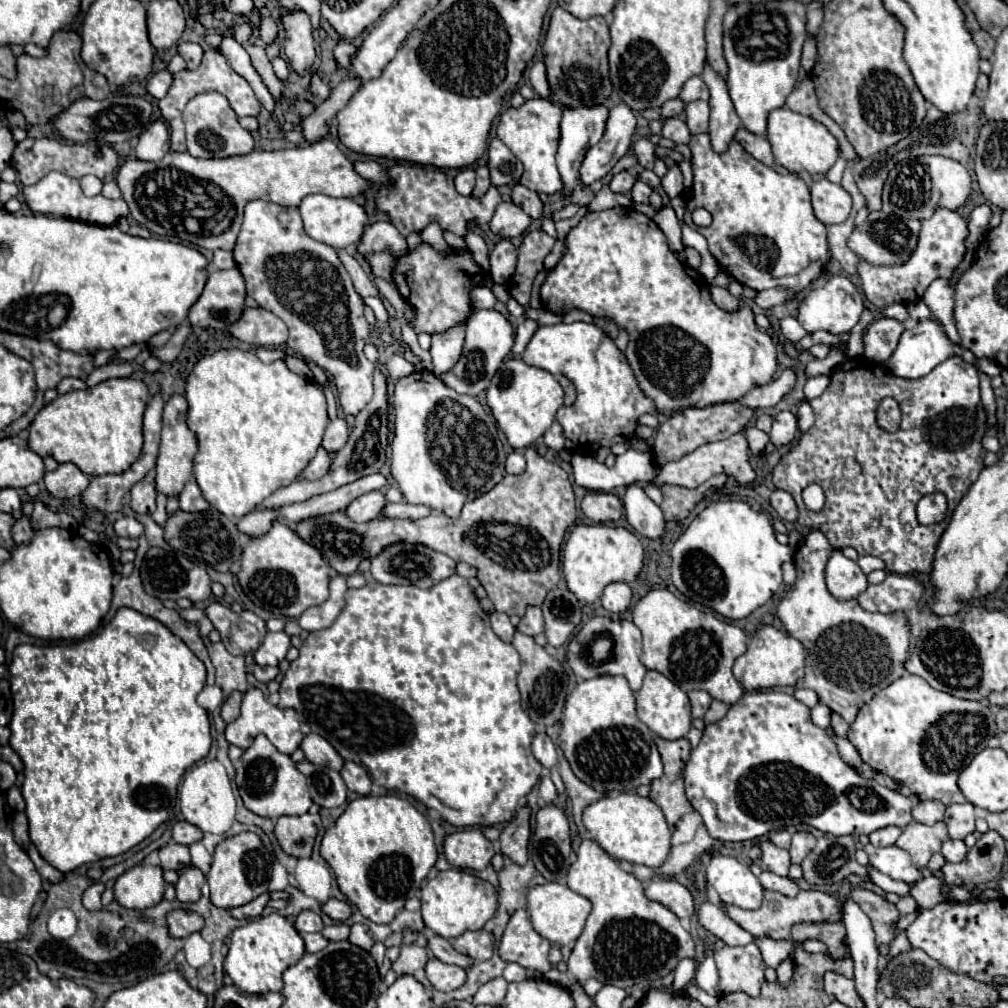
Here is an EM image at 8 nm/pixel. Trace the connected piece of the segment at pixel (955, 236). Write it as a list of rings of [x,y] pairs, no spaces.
[[[937,209],[931,219],[921,221],[921,233],[915,247],[915,253],[903,265],[871,265],[867,261],[859,261],[859,277],[861,289],[865,297],[875,307],[885,307],[891,303],[911,303],[923,297],[925,289],[937,277],[949,277],[955,267],[961,263],[965,255],[965,239],[967,239],[967,221],[951,209]]]

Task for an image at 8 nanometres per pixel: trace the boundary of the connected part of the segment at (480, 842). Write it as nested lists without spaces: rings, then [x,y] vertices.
[[[463,829],[447,835],[443,849],[453,867],[471,871],[485,869],[495,855],[493,843],[479,829]]]

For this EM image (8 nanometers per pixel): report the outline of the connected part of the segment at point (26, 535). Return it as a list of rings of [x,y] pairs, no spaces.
[[[29,517],[17,519],[17,523],[11,529],[11,535],[13,535],[13,541],[15,543],[29,543],[33,539],[33,535],[35,535],[35,529],[31,527]]]

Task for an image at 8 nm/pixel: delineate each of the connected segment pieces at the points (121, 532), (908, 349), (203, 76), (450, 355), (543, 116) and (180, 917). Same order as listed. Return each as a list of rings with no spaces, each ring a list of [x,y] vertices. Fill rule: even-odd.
[[[119,517],[113,527],[115,527],[115,533],[119,537],[137,539],[139,535],[143,535],[143,525],[135,517]]]
[[[923,319],[923,321],[917,321],[915,327],[911,329],[905,329],[901,339],[899,339],[899,345],[895,349],[895,353],[887,359],[887,367],[897,375],[897,377],[905,377],[905,379],[919,379],[919,377],[925,377],[933,367],[937,367],[941,361],[949,359],[949,357],[961,357],[963,361],[967,361],[969,365],[975,365],[981,373],[989,375],[989,377],[995,377],[995,375],[1001,375],[1001,367],[995,365],[995,361],[987,361],[987,359],[977,359],[969,349],[963,349],[961,345],[955,345],[943,325],[937,321],[937,319]]]
[[[215,49],[205,51],[201,65],[199,65],[197,69],[193,69],[193,71],[183,69],[183,71],[175,73],[175,75],[173,75],[173,83],[171,83],[167,95],[165,95],[163,99],[159,99],[161,119],[169,125],[169,131],[171,131],[171,143],[169,143],[169,149],[171,149],[171,151],[185,151],[185,149],[187,149],[187,147],[183,145],[183,121],[181,121],[181,111],[185,109],[187,101],[189,101],[193,95],[205,93],[205,91],[219,91],[219,93],[223,93],[223,95],[229,99],[229,103],[233,105],[233,109],[237,111],[239,117],[247,117],[247,115],[257,117],[257,115],[259,115],[261,103],[257,101],[257,97],[255,97],[251,85],[249,85],[241,75],[237,75],[237,73],[231,69],[231,65],[227,63],[227,59],[225,59],[221,53],[217,53]]]
[[[465,325],[451,327],[445,333],[433,335],[431,343],[431,359],[433,359],[433,373],[447,373],[455,367],[455,361],[461,357],[465,339]]]
[[[535,97],[531,101],[525,101],[519,109],[513,109],[513,107],[507,109],[499,117],[499,123],[497,123],[497,137],[511,149],[511,153],[525,167],[519,183],[537,193],[553,195],[563,189],[563,181],[561,181],[561,175],[557,171],[557,163],[555,163],[557,145],[559,145],[561,113],[563,113],[563,109],[559,105],[553,105],[547,99]]]
[[[175,909],[175,911],[167,913],[167,929],[169,929],[169,935],[175,939],[187,937],[187,935],[203,929],[203,917],[193,911]]]

